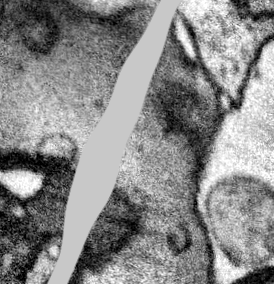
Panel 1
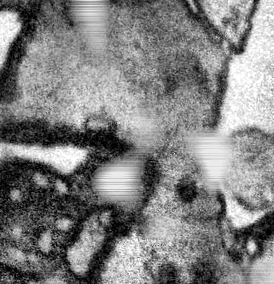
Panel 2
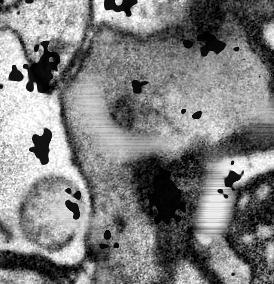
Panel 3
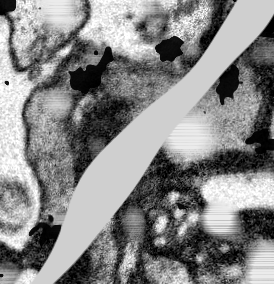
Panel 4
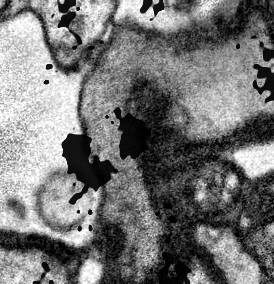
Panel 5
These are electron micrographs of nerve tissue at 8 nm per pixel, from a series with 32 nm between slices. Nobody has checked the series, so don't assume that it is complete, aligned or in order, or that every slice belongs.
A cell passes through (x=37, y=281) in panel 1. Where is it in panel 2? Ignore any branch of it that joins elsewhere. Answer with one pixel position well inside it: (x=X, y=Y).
(x=89, y=244)

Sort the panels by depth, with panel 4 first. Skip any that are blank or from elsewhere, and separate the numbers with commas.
4, 5, 3, 2, 1

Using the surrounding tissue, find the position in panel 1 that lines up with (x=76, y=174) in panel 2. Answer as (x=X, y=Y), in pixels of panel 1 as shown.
(x=33, y=196)

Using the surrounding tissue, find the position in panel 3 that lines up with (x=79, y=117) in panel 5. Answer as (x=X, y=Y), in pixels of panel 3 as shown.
(x=62, y=130)

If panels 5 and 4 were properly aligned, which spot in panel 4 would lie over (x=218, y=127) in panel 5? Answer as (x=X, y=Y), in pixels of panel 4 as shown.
(x=188, y=164)

